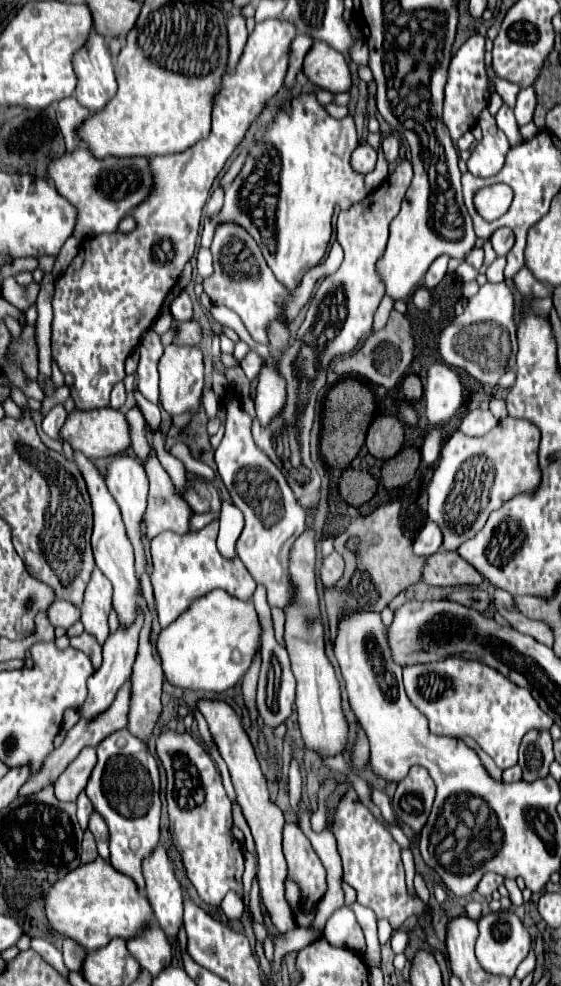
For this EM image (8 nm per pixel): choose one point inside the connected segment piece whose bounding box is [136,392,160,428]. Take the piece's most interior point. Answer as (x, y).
(151, 412)

